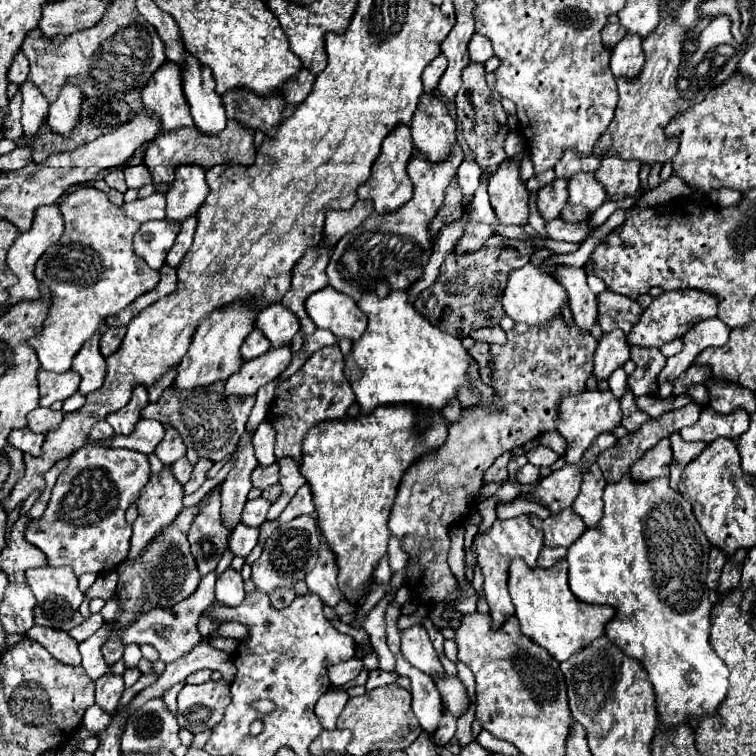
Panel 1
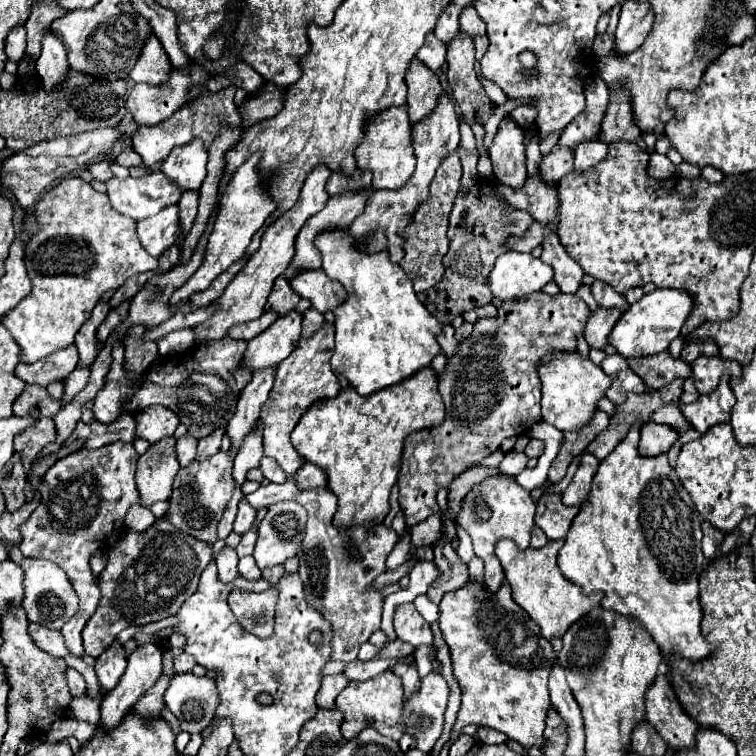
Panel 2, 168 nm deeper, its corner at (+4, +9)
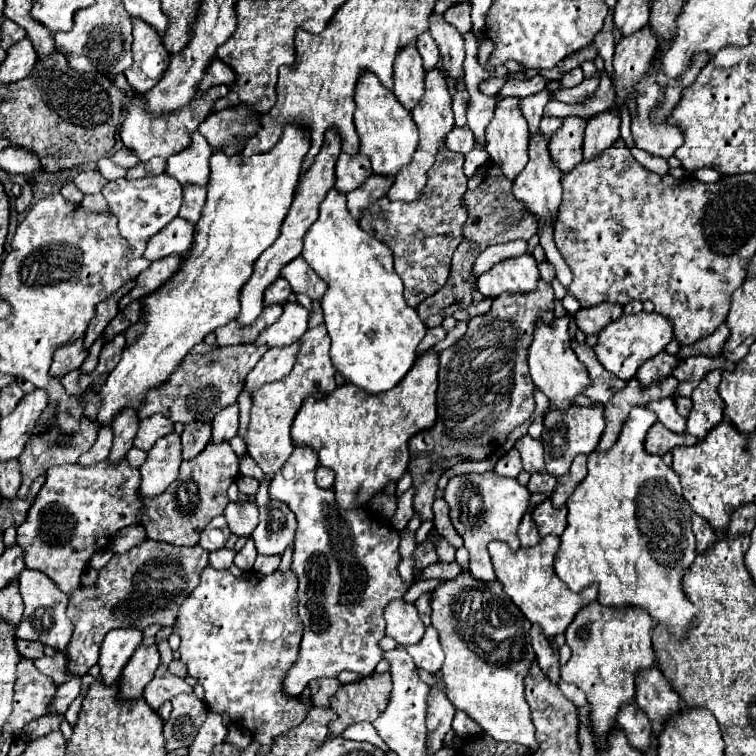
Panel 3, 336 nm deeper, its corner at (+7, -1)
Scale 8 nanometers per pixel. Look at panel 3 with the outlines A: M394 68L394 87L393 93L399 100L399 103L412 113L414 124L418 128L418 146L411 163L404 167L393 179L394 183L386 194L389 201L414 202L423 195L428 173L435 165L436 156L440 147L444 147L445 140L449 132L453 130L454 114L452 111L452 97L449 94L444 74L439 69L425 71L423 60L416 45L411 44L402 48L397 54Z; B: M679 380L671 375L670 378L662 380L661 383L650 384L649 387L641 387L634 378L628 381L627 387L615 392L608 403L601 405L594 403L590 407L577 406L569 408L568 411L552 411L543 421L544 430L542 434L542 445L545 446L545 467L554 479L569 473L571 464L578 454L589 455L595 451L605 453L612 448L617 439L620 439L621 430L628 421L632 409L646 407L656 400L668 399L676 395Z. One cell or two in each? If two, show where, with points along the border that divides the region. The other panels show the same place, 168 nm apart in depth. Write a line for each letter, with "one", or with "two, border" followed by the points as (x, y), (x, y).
A: two, border (426, 71), (424, 76), (424, 92), (412, 109), (412, 113)
B: two, border (604, 405), (603, 415), (605, 424), (595, 450)

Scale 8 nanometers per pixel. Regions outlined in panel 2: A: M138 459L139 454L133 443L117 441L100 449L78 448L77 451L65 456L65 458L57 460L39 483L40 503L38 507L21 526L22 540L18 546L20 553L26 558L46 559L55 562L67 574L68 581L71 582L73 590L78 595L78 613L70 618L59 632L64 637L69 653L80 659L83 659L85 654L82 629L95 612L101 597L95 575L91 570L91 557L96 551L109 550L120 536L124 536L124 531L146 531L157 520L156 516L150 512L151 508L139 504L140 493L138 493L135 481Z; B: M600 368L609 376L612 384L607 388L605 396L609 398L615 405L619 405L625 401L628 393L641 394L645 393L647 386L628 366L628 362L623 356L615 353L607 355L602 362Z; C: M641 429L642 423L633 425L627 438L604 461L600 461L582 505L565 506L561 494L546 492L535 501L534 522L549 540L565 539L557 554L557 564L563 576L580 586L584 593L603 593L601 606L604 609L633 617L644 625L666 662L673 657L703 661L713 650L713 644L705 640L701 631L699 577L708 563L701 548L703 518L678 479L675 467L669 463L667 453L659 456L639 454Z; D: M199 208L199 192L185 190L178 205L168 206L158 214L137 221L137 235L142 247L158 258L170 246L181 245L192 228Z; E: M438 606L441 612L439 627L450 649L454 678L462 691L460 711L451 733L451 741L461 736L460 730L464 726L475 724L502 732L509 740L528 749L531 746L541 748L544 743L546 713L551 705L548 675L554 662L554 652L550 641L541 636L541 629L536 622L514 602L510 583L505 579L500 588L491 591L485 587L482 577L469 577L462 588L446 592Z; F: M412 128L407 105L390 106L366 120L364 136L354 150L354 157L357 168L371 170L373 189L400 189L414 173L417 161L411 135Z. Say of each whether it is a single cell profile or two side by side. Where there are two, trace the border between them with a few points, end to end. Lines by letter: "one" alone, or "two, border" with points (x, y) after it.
A: two, border (138, 504), (135, 503), (125, 514), (124, 527), (126, 529)
B: one
C: two, border (579, 506), (567, 530), (565, 539)
D: two, border (178, 205), (178, 218), (182, 233), (175, 242), (176, 244)
E: one
F: one

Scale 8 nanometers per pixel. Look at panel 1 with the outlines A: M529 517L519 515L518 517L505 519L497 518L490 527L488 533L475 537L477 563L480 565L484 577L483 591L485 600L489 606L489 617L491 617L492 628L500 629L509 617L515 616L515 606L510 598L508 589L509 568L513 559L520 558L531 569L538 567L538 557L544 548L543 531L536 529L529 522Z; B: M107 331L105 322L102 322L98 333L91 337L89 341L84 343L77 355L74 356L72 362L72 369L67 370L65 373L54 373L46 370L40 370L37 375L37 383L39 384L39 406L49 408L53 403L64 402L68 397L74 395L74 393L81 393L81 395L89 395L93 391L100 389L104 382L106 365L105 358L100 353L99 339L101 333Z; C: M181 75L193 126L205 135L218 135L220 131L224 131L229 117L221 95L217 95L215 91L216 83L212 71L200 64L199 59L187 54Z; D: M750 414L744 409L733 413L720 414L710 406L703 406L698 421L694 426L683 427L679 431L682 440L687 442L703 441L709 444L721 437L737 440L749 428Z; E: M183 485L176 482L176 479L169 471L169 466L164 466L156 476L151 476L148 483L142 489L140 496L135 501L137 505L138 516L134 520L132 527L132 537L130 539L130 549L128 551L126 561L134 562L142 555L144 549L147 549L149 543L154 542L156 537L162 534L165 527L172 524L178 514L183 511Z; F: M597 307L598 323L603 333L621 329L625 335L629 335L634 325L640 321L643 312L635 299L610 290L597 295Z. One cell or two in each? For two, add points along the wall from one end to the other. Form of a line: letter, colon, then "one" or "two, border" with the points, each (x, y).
A: one
B: two, border (71, 370), (80, 378), (77, 392)
C: one
D: one
E: one
F: one

